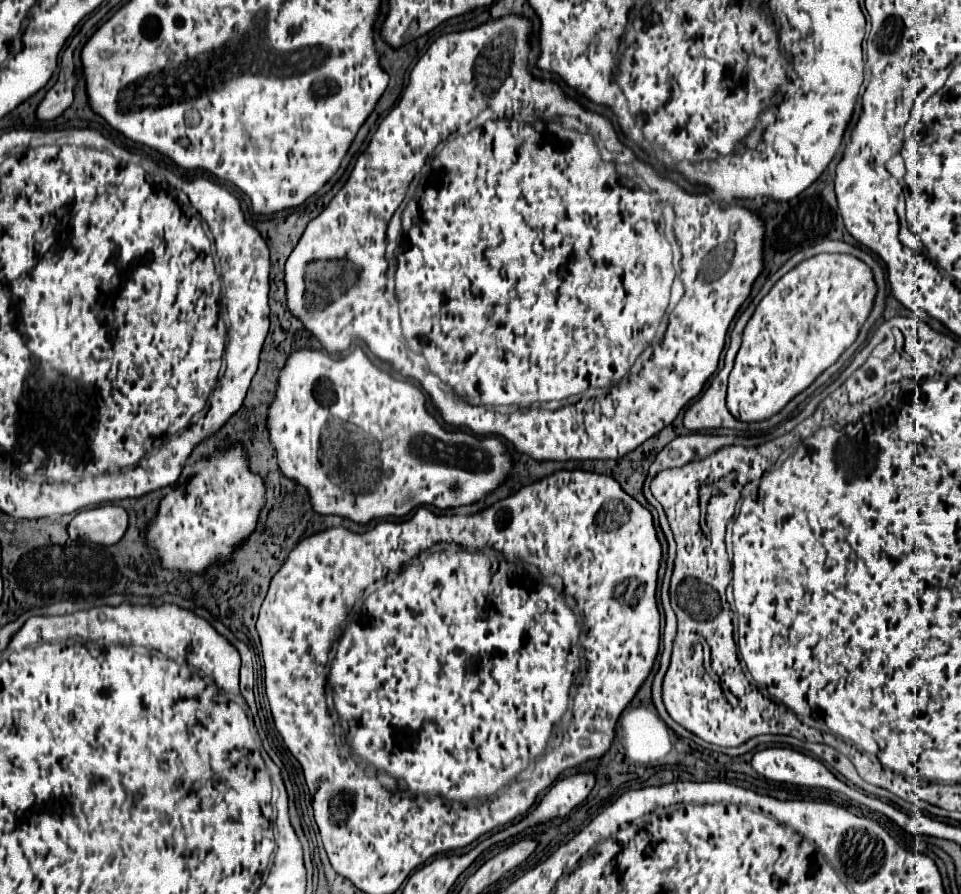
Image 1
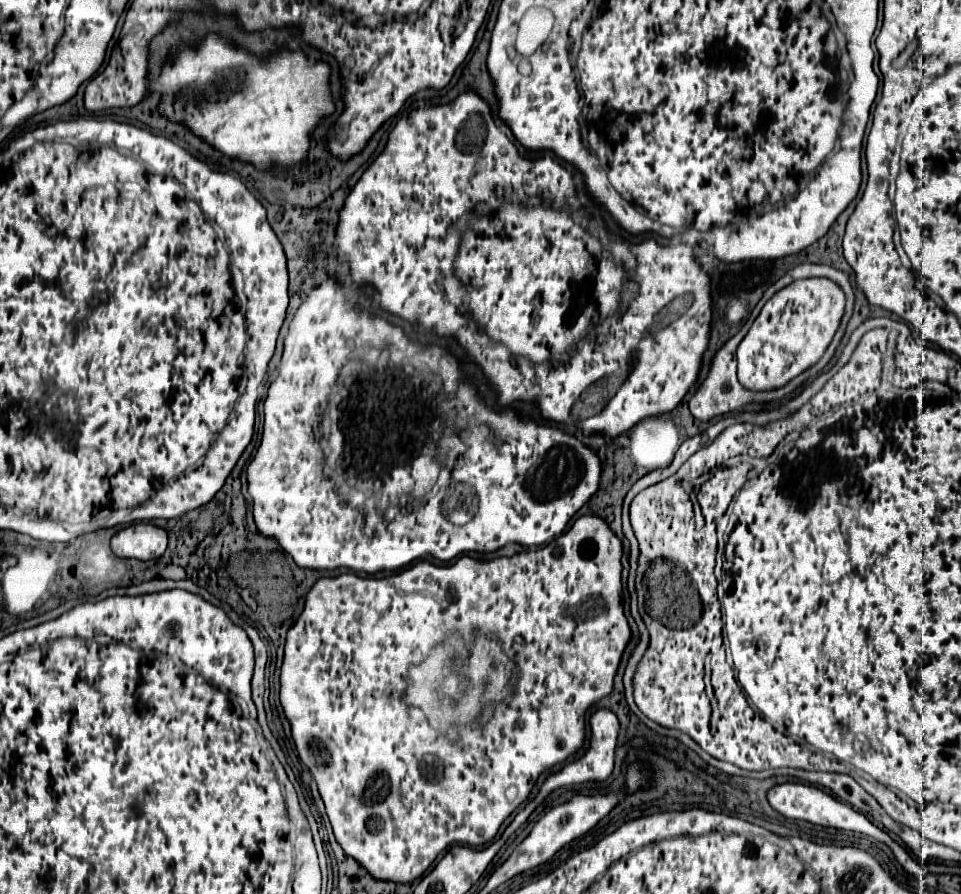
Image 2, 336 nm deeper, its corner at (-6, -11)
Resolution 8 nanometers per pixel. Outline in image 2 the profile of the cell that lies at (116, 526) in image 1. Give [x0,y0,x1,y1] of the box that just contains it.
[111,523,167,561]

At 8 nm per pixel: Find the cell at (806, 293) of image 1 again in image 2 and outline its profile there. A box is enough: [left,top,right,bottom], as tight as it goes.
[739,277,845,391]

